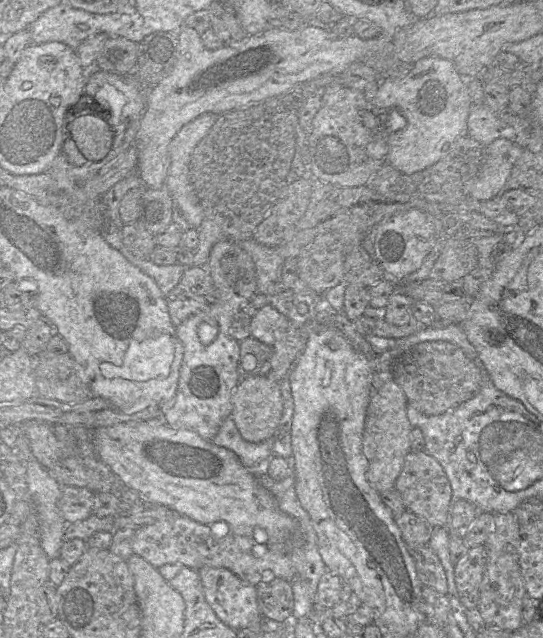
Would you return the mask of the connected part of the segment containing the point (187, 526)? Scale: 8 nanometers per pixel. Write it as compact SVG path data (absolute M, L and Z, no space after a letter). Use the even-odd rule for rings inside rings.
M170 512L170 515L153 524L140 528L121 528L113 532L112 544L109 552L116 558L126 561L133 555L138 555L159 568L166 564L182 564L185 567L199 570L201 567L219 567L232 571L240 579L258 585L262 580L262 573L270 570L275 578L292 581L294 567L287 553L286 545L266 544L267 551L261 557L252 554L256 541L250 537L236 535L228 525L226 536L217 536L212 531L214 523L202 524L191 518Z

